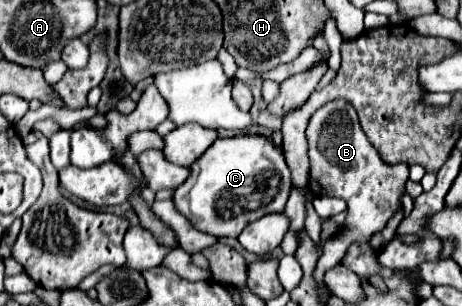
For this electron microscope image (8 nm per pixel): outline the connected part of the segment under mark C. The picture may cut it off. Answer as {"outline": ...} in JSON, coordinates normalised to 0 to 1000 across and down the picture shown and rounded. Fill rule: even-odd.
{"outline":[[[532,438],[472,451],[411,542],[411,582],[377,621],[372,660],[424,752],[468,778],[511,778],[528,739],[541,732],[541,699],[550,725],[576,699],[615,693],[628,621],[628,556],[615,529],[610,490],[602,490],[580,451]]]}

